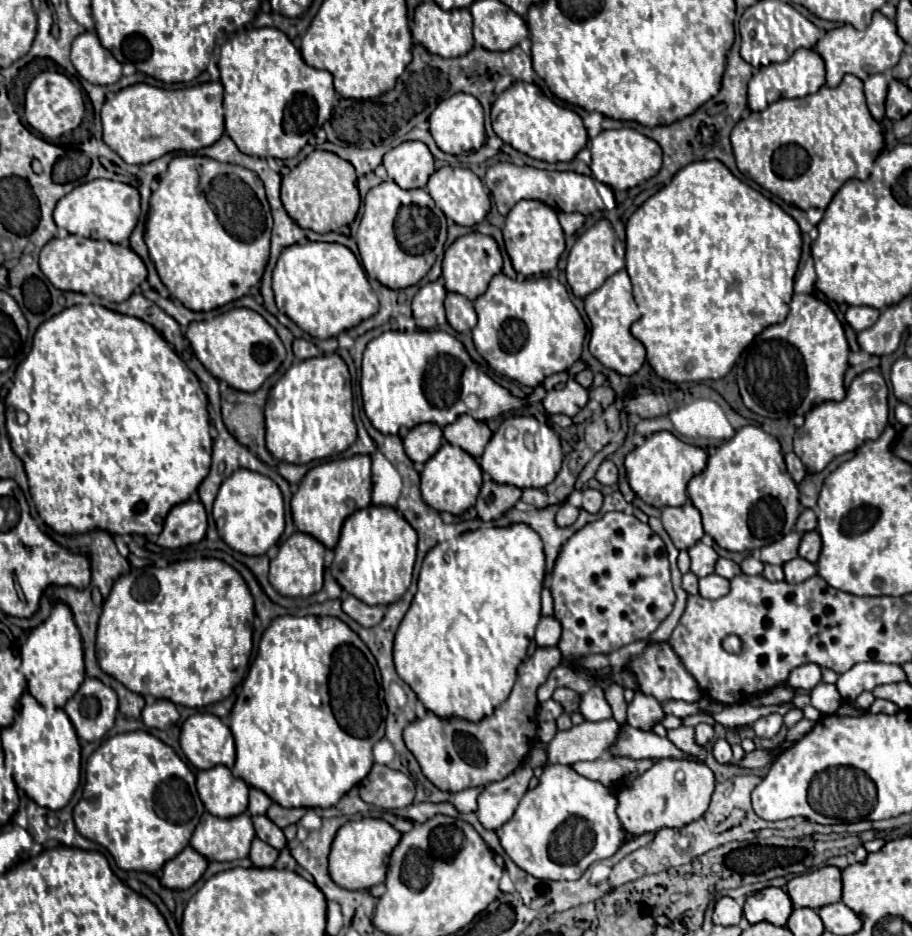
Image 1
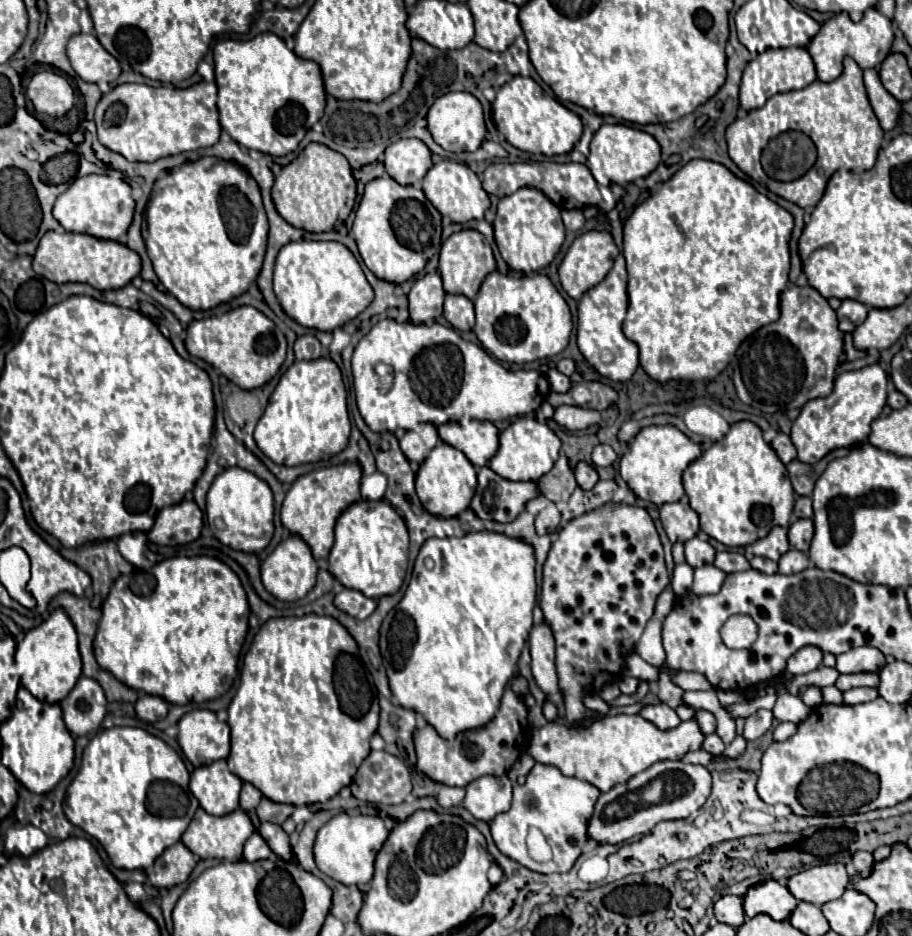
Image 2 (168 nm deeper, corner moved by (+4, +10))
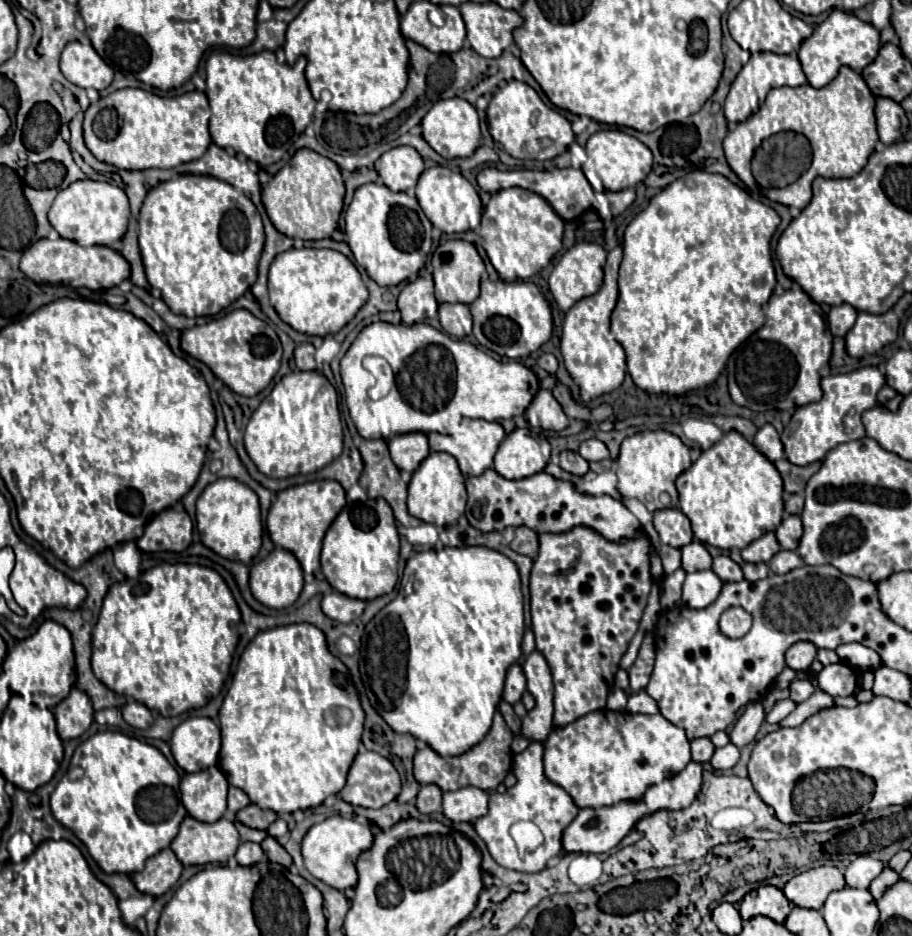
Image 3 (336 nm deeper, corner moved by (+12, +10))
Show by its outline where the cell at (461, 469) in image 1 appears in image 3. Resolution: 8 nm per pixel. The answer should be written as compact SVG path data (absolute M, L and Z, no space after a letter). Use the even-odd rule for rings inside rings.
M432 452L428 458L422 460L420 468L412 474L412 480L408 484L408 512L422 522L448 526L464 514L465 507L464 476L456 464L456 458L446 452Z

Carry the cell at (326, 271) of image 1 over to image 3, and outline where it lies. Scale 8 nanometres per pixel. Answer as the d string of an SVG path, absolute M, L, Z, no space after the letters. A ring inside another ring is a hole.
M292 248L274 258L268 274L270 304L296 332L328 336L342 330L366 304L368 290L356 266L336 250Z

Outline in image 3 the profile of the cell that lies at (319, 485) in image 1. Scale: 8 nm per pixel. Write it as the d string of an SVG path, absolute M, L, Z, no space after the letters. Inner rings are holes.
M334 480L308 482L276 494L276 502L270 506L270 512L266 516L268 536L274 542L274 546L280 546L296 556L304 574L316 574L320 570L322 538L332 520L344 508L346 504L344 496L346 496L344 488Z

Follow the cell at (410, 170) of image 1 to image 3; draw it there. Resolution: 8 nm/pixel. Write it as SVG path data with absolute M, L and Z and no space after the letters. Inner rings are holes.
M398 146L380 156L376 170L390 190L412 192L424 172L424 160L412 146Z

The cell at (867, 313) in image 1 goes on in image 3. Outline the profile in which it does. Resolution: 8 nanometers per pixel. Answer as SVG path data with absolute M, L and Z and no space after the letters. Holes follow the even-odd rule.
M850 304L832 306L828 314L828 326L834 336L846 336L848 328L852 328L854 322L856 322L856 310Z

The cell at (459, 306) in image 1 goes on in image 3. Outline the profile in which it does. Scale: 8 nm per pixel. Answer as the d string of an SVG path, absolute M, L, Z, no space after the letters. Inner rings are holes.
M440 304L438 316L446 334L454 338L472 334L472 314L466 304Z

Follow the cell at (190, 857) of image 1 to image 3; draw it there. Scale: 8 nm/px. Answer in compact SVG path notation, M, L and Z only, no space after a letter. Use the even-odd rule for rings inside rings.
M166 848L164 852L152 856L152 860L148 860L142 872L134 872L130 878L142 894L162 896L178 882L180 874L182 874L182 864L174 856L174 852Z

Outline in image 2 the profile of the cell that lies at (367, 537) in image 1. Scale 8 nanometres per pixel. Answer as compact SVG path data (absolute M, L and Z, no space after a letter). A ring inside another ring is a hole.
M360 500L350 504L336 520L336 542L330 550L328 564L330 564L330 574L336 580L340 580L346 588L356 588L358 592L364 592L364 596L380 598L398 592L398 588L404 582L406 566L408 566L408 528L402 516L384 500L376 500L376 502Z

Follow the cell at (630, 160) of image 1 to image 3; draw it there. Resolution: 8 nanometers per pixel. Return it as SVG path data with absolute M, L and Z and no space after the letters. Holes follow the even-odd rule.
M602 130L590 136L586 143L586 154L588 159L582 166L582 171L596 192L620 192L634 188L652 170L652 152L648 152L648 148L640 140L620 130Z

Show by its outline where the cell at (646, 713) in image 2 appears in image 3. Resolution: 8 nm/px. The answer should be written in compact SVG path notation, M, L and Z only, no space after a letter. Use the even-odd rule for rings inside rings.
M640 690L636 694L630 694L628 698L628 712L632 714L658 714L656 702L646 694L646 690Z

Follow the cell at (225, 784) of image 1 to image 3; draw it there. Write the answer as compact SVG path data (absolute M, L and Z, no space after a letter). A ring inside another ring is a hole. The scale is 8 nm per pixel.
M218 766L186 774L180 782L182 804L194 820L216 822L226 816L228 780Z

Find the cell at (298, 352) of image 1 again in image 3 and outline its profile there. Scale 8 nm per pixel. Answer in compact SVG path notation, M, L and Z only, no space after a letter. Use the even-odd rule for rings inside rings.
M300 344L300 346L296 346L294 360L296 360L296 368L302 370L302 372L318 370L318 366L314 362L314 346L312 344Z

